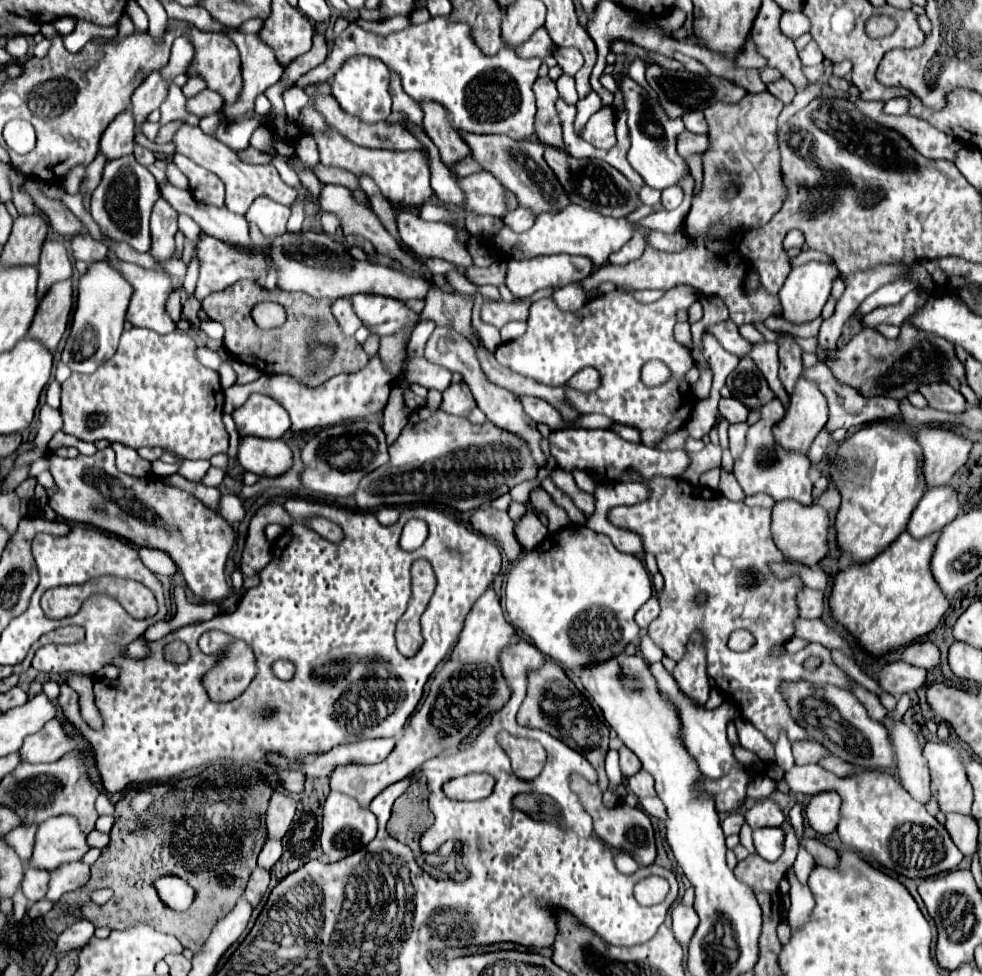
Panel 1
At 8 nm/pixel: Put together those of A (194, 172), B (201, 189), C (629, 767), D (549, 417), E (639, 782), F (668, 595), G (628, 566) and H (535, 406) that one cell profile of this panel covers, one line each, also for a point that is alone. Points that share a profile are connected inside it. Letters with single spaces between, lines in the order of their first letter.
A B
C
D H
E
F
G

